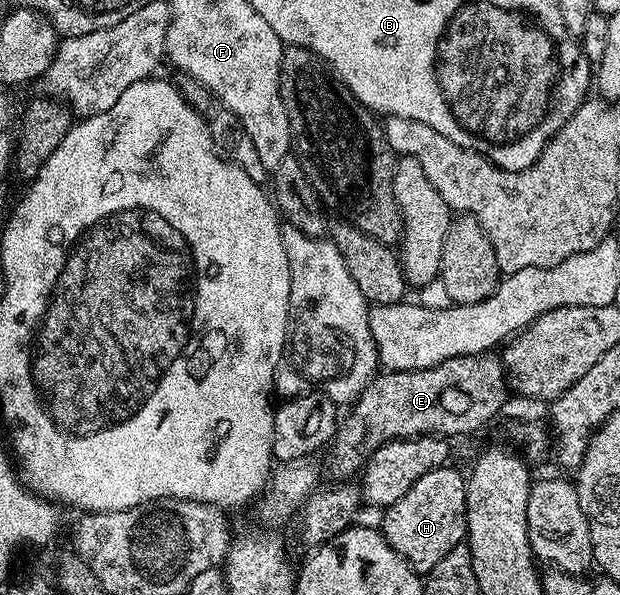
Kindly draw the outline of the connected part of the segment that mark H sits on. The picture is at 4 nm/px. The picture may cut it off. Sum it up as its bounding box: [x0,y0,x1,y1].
[379,466,466,573]

